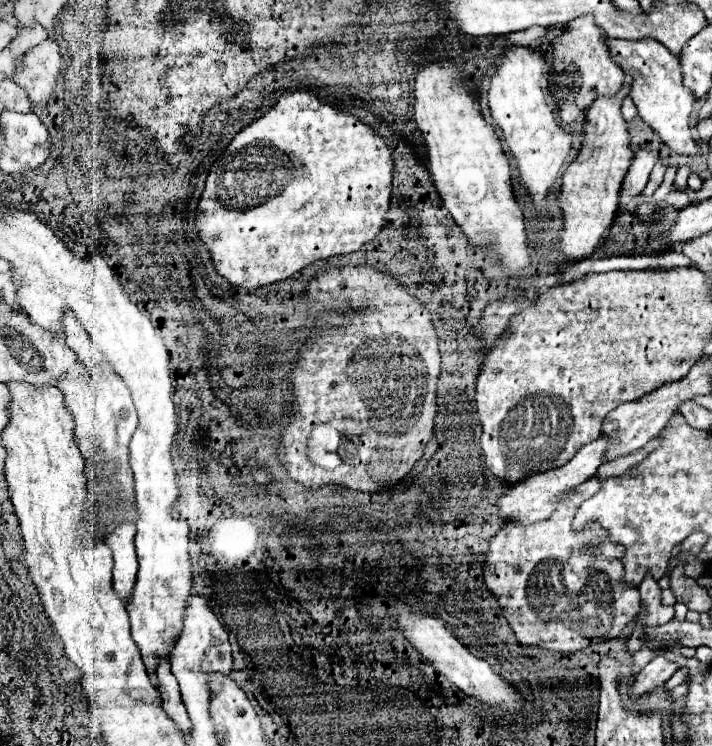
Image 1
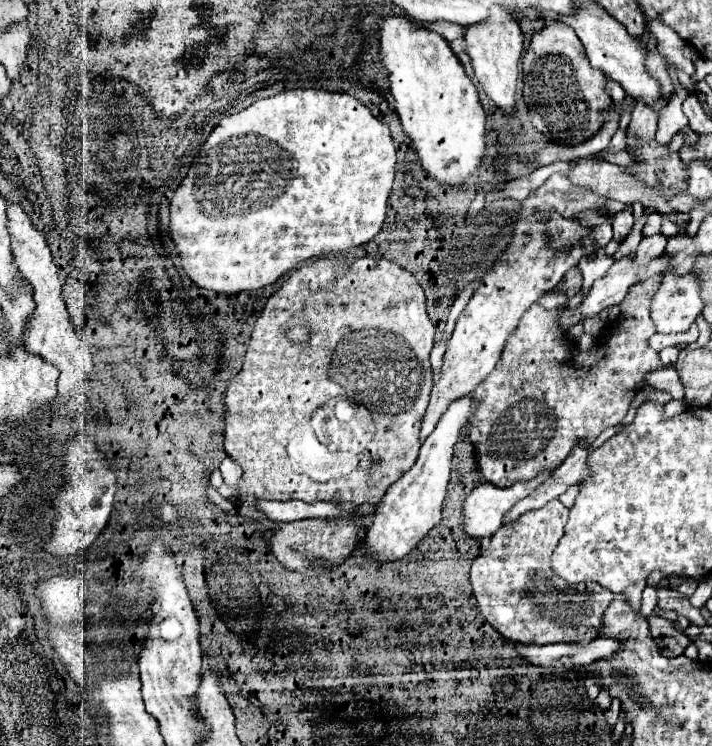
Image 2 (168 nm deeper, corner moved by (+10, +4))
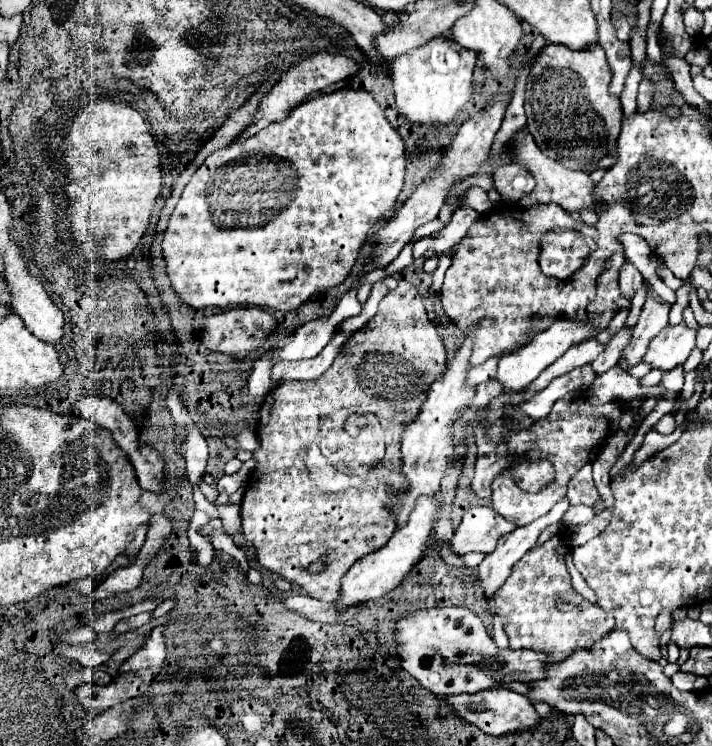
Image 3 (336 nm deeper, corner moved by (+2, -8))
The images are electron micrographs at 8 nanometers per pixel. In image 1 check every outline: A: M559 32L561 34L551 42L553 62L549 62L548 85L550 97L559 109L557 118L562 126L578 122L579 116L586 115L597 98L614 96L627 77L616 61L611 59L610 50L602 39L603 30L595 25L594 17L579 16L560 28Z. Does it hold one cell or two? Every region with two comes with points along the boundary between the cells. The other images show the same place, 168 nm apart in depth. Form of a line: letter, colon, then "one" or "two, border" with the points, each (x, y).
A: one

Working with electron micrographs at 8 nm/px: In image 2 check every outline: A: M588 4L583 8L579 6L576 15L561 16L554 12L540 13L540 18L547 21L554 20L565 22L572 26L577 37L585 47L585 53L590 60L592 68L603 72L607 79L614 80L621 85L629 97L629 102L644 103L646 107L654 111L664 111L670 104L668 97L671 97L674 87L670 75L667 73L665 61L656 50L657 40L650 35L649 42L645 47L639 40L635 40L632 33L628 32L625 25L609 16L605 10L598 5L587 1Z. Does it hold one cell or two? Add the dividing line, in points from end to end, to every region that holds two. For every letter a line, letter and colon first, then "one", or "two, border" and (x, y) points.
A: two, border (647, 46), (647, 57), (645, 59), (647, 70), (659, 82), (663, 94), (667, 97)

